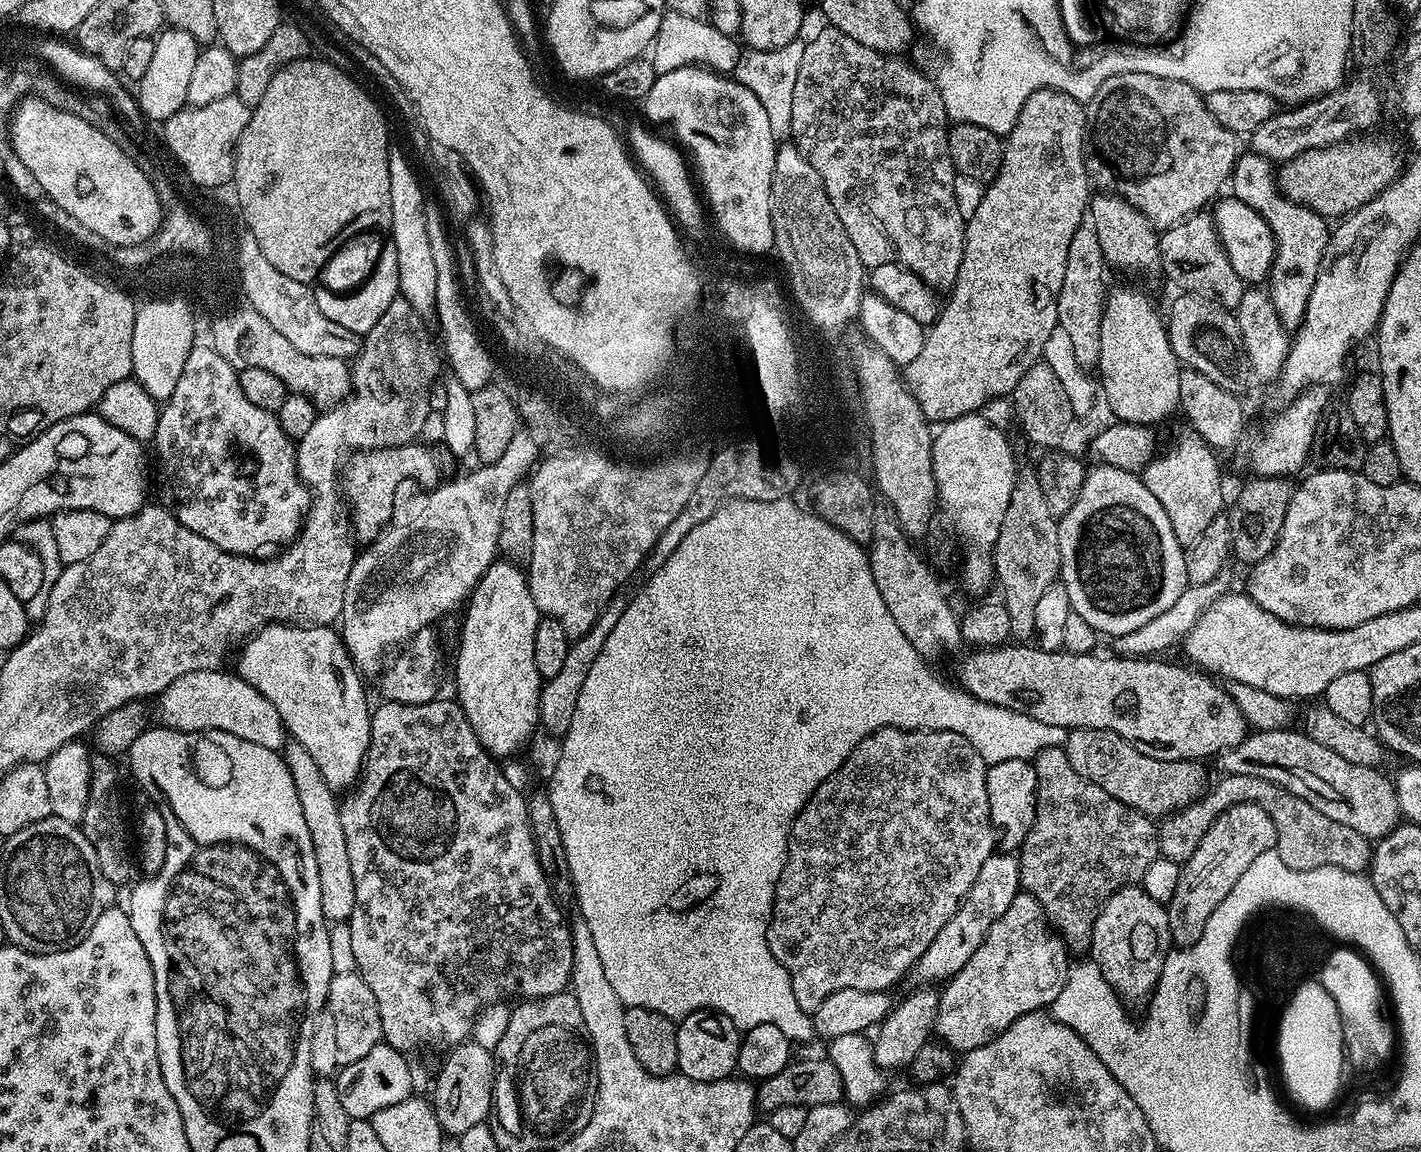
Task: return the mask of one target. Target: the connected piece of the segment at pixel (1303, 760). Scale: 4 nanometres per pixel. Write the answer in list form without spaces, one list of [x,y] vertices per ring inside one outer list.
[[[1292,728],[1255,731],[1242,743],[1216,758],[1221,773],[1262,777],[1314,805],[1322,815],[1358,831],[1369,842],[1378,842],[1401,823],[1396,785],[1379,768],[1355,765],[1334,750]]]

